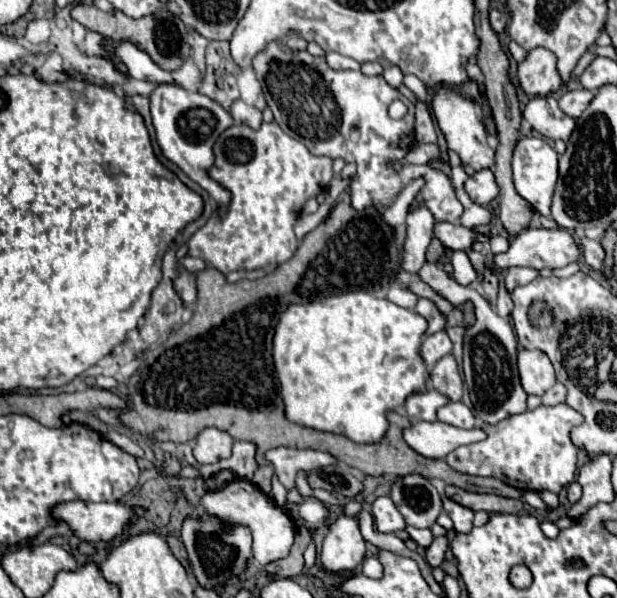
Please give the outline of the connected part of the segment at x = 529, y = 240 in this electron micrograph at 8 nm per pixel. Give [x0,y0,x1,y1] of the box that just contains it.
[493,228,583,270]

